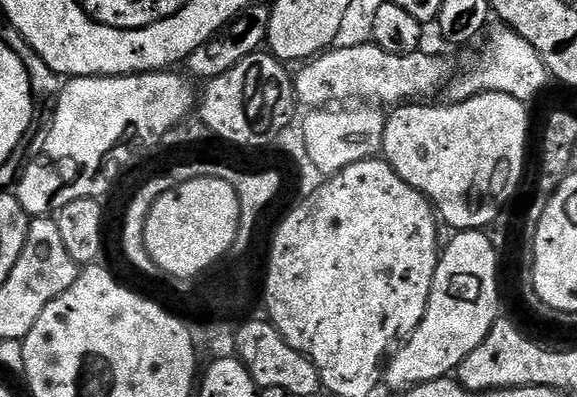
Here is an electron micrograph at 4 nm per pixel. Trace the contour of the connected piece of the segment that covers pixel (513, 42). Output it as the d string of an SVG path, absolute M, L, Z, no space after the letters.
M498 24L496 28L490 28L484 38L486 41L485 50L481 53L481 65L475 66L470 73L458 72L449 81L447 92L449 91L450 102L466 101L481 93L502 93L529 103L532 102L532 97L537 97L544 91L545 84L550 84L549 72L545 70L543 59L539 59L535 47L531 47L527 39L523 39L508 25Z

